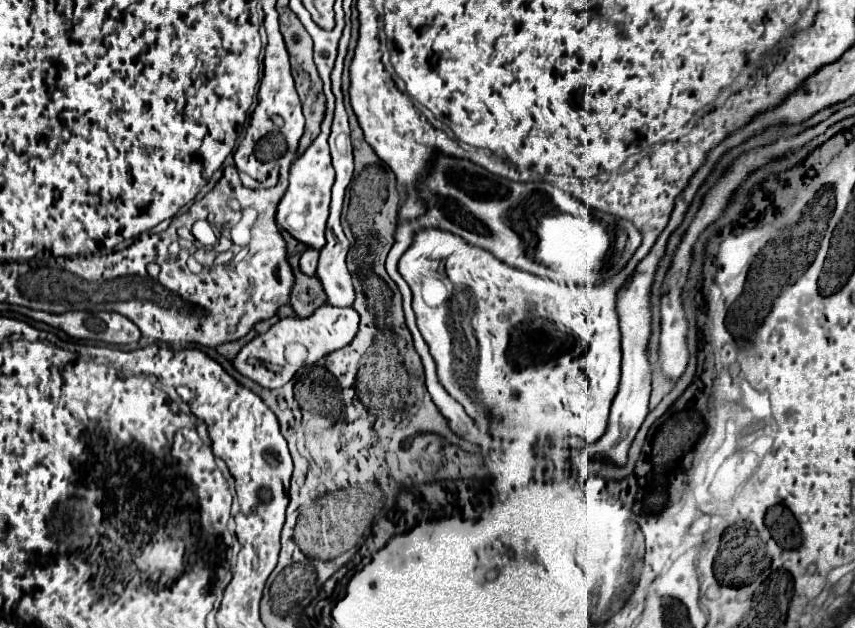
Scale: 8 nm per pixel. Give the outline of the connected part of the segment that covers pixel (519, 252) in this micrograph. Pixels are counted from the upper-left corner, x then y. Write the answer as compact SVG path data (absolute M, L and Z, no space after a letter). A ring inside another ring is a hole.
M437 156L433 164L433 172L419 182L417 194L427 202L427 214L423 214L413 222L397 226L395 244L385 264L387 274L401 290L403 310L409 310L411 306L411 290L409 286L405 286L405 280L397 272L397 264L401 254L405 254L405 250L413 244L413 238L421 228L437 228L437 230L457 234L471 246L479 246L491 252L495 258L499 258L501 262L513 268L555 280L545 266L535 262L533 238L535 238L535 226L539 218L543 218L545 214L557 214L557 210L567 214L573 212L573 204L569 204L567 192L555 188L549 182L527 182L527 184L511 182L507 178L499 178L487 172L485 168L469 160ZM513 212L515 212L515 232L513 232Z

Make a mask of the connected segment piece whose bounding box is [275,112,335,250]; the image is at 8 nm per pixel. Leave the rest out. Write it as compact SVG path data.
M333 112L325 114L321 122L321 134L309 144L309 148L297 160L293 160L289 168L289 186L281 202L277 204L277 212L275 212L275 222L279 228L287 230L295 240L315 250L325 246L325 222L329 216L331 186L335 180L335 170L331 166L329 144L327 144L331 132L331 120L333 120Z

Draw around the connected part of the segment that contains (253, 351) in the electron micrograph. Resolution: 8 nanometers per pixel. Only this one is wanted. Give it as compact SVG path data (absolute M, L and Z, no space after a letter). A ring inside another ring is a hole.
M325 304L313 310L313 314L307 318L289 316L275 322L265 334L255 336L239 350L237 358L233 360L233 366L243 376L261 384L263 388L281 388L293 378L293 374L300 367L313 364L319 358L349 344L357 334L357 326L359 326L359 314L353 308L333 308ZM291 342L300 345L287 346Z

